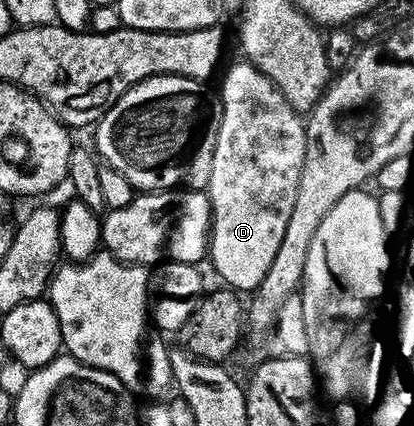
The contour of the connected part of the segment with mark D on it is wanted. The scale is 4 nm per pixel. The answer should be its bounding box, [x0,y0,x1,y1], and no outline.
[207,61,305,292]

